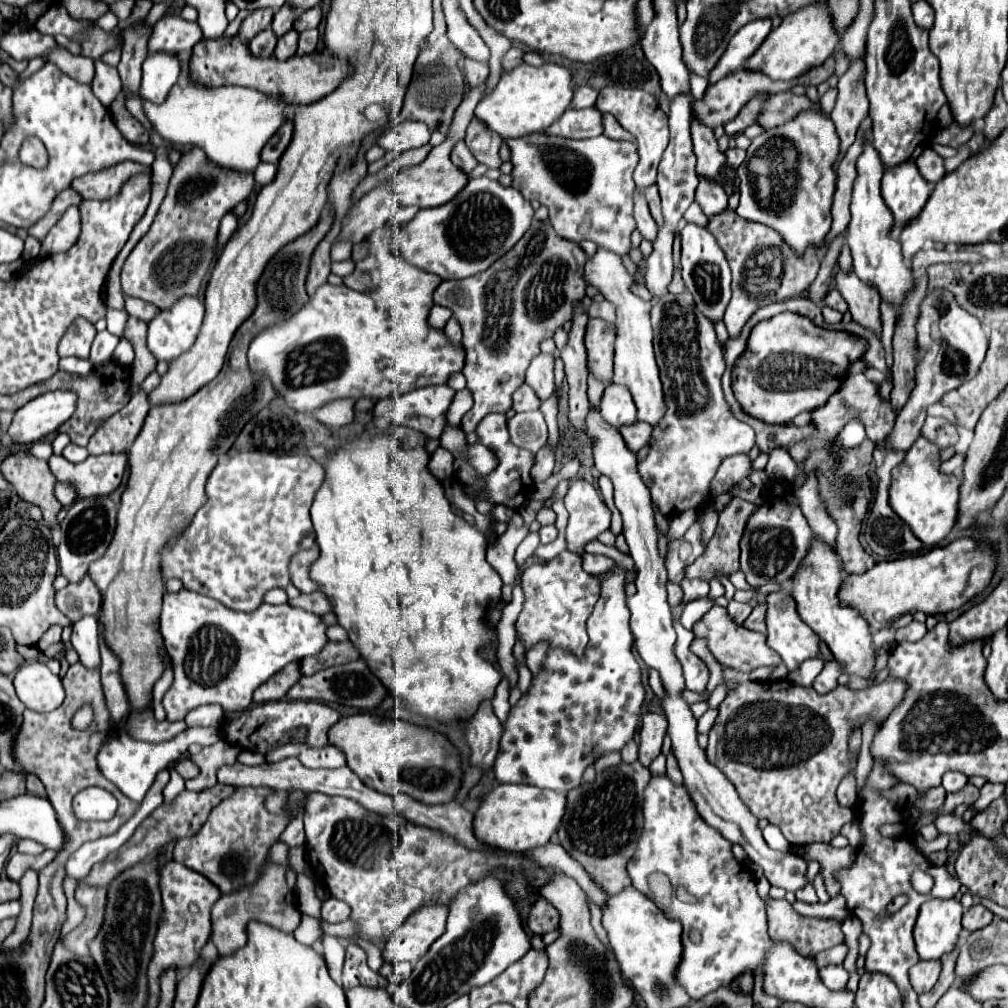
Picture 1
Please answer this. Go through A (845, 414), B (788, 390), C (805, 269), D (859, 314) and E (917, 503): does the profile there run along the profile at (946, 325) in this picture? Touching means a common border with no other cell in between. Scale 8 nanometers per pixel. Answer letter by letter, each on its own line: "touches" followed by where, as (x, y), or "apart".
A: touches (893, 426)
B: apart
C: apart
D: apart
E: touches (913, 443)

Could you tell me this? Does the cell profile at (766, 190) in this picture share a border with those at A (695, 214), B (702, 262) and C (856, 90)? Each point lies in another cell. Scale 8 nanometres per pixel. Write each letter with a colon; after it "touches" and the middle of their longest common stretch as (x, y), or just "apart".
A: apart
B: apart
C: touches (836, 133)

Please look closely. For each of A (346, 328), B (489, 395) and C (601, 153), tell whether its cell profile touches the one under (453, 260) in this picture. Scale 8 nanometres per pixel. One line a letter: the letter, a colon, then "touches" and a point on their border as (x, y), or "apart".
A: touches (425, 270)
B: touches (496, 260)
C: touches (520, 193)

